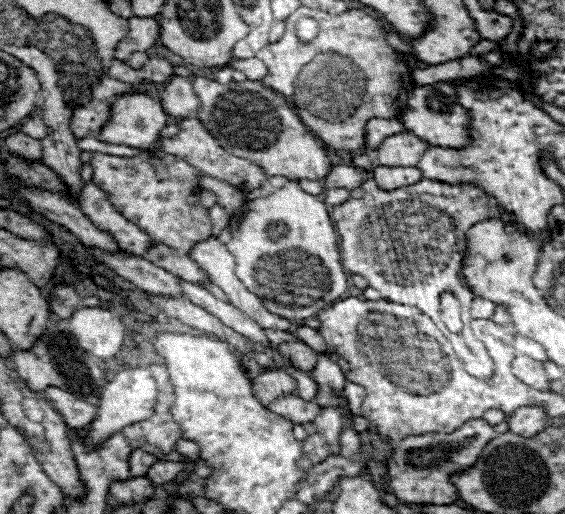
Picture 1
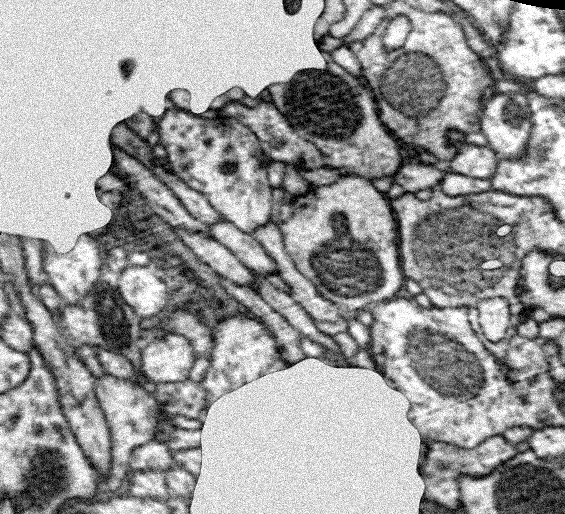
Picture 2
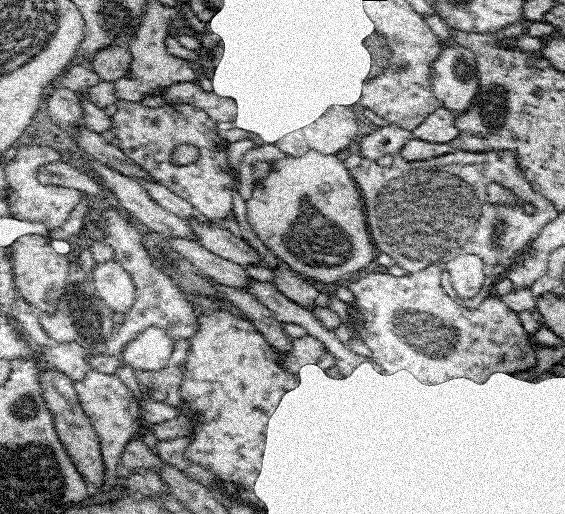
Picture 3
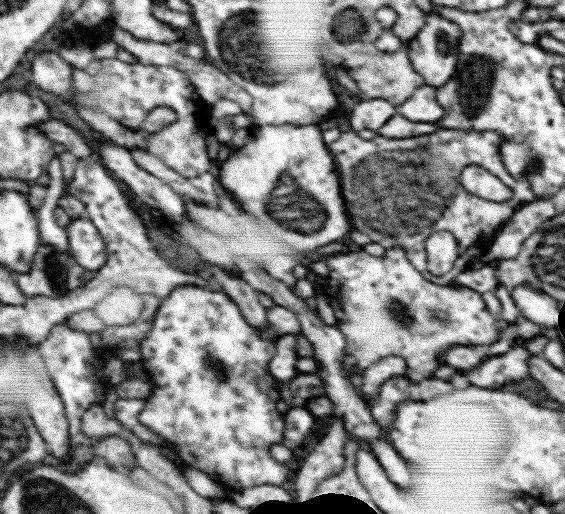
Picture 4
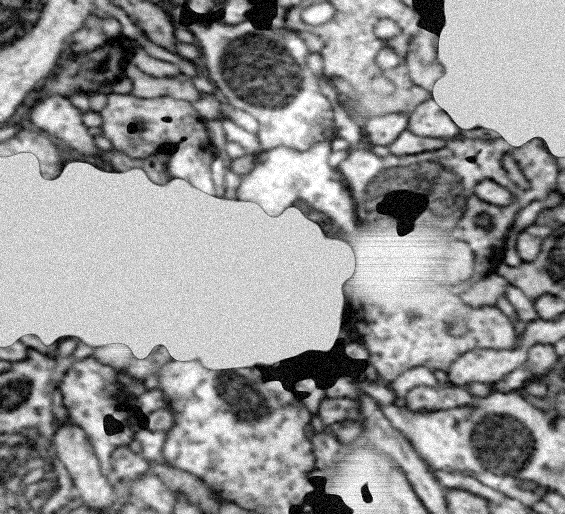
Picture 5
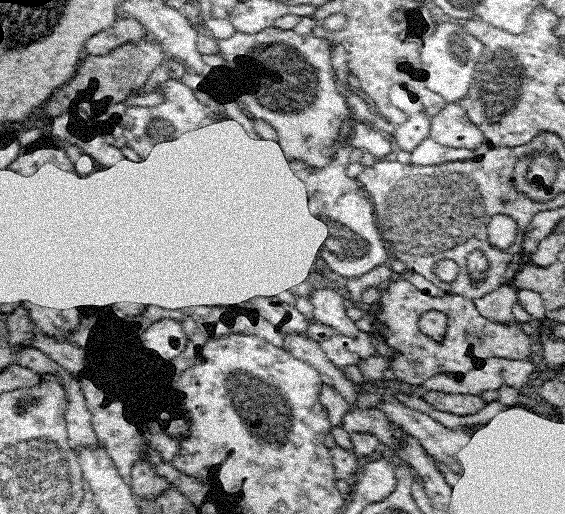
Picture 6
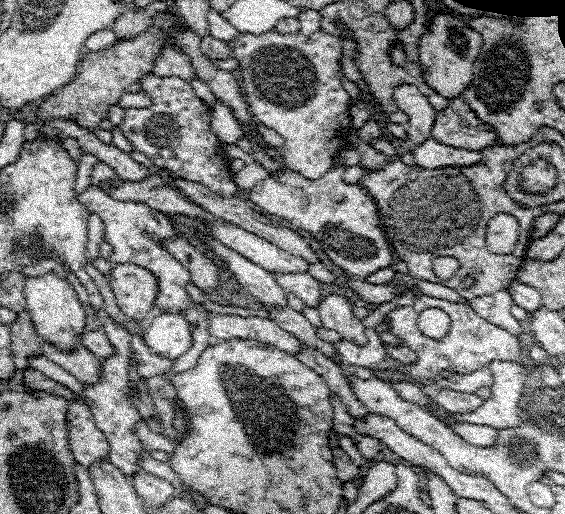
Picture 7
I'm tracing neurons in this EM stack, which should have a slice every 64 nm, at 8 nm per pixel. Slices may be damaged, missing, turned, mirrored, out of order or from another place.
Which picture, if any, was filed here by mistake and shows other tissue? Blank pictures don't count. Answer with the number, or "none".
none

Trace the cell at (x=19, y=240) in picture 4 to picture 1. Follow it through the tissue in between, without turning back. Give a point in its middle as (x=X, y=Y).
(x=19, y=309)

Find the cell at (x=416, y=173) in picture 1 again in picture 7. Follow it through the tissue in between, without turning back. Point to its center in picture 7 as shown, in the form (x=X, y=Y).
(x=430, y=155)

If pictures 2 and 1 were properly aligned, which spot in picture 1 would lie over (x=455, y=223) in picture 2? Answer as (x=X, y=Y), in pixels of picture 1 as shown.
(x=397, y=215)

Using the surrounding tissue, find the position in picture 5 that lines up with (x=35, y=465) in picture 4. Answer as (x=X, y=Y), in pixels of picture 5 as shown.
(x=63, y=503)

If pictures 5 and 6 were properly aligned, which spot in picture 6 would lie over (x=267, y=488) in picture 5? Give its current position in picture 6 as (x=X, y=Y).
(x=284, y=496)

